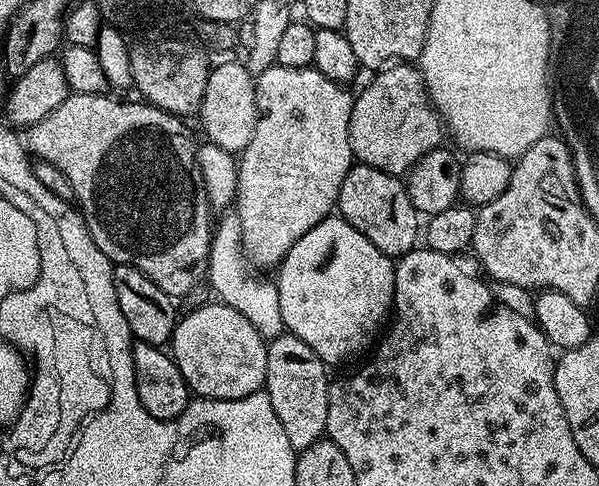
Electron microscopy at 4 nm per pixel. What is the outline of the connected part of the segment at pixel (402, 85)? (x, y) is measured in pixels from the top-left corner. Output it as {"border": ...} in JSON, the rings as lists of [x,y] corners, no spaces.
{"border":[[[407,62],[393,63],[376,75],[352,101],[350,149],[356,163],[365,163],[397,177],[411,171],[426,153],[441,146],[446,128],[436,113],[419,70]]]}

